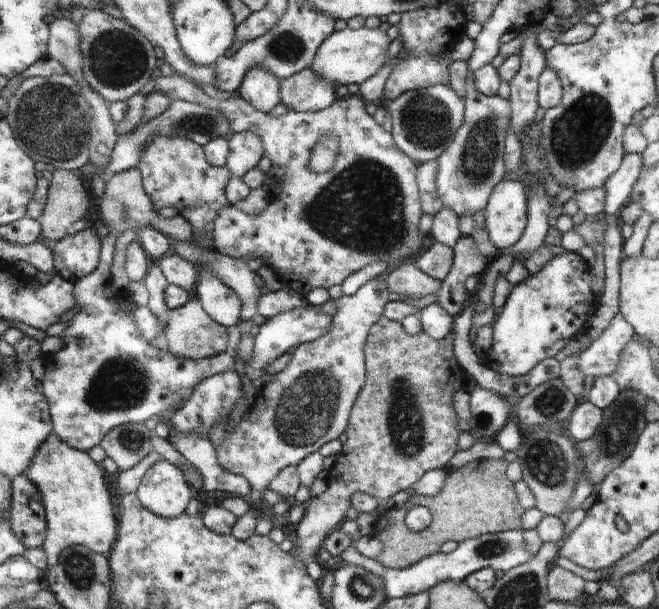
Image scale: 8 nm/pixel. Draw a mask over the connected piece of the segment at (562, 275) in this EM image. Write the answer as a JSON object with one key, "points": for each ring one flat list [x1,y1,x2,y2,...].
{"points":[[565,250,548,261,539,272,529,274,524,282,511,288,504,305,498,309,493,319,492,345,485,361,492,370,500,374,513,377,525,375,542,360,556,356,572,336,582,330,588,330,595,313,596,298,590,288,588,266,579,253]]}

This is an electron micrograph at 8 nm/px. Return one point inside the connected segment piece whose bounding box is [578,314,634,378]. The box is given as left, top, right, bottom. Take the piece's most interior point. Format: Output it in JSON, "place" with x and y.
{"place":[601,358]}

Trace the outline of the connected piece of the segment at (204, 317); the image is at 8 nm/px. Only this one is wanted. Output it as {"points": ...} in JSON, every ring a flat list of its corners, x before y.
{"points":[[190,299,182,309,171,310,168,320,168,332,165,339,167,348,180,358,200,360,211,358,226,350,226,327,218,324,204,309,201,300]]}

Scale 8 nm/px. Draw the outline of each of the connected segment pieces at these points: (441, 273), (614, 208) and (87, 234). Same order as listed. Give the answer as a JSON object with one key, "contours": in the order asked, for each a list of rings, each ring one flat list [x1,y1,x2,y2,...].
{"contours":[[[434,243,426,252,422,252,415,260,415,265,424,274,428,274,436,280,443,281,453,265,453,247,444,246,442,243]],[[625,153,620,168,606,180,606,206,604,214,616,215,629,202,633,194,633,186,637,183,643,167,643,154]],[[92,224,82,232,68,235,54,246,57,274,73,283,93,274,101,264,102,237]]]}

